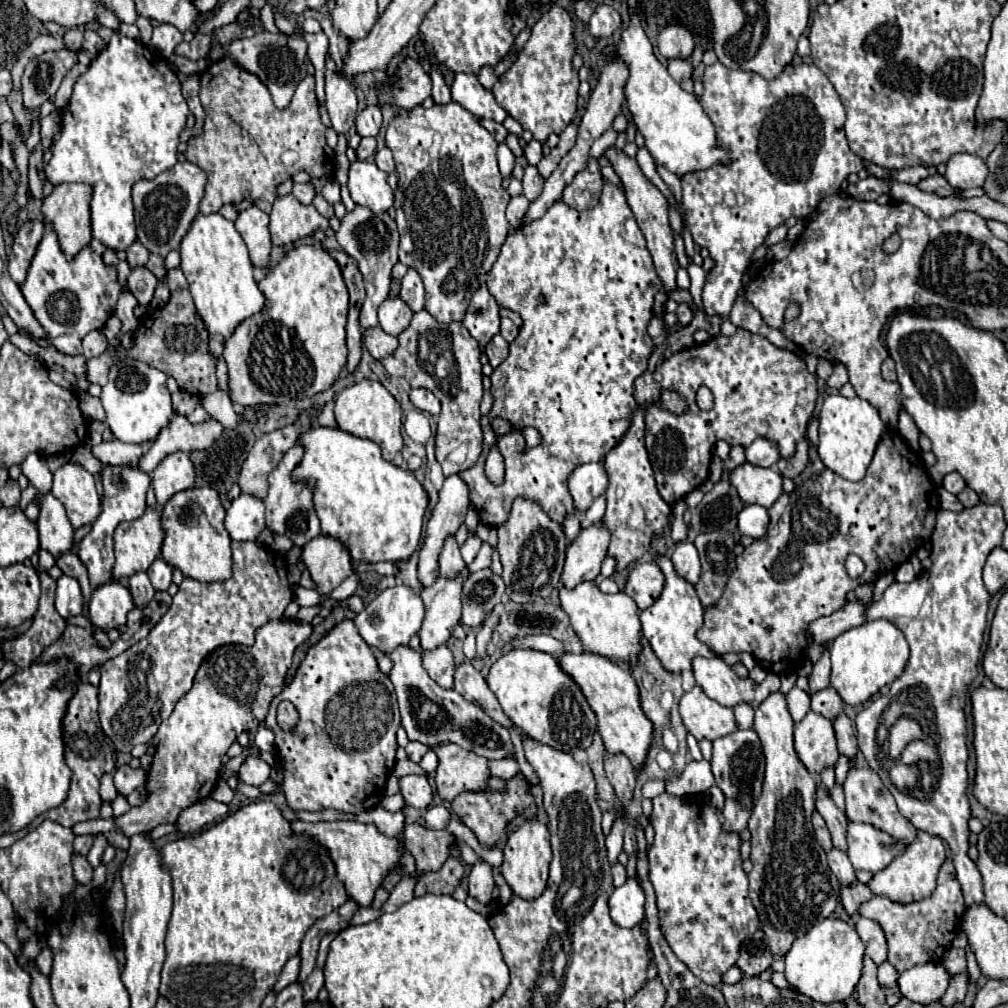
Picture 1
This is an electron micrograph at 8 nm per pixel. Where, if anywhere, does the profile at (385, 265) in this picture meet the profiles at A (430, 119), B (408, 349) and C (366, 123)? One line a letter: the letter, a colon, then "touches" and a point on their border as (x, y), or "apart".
A: touches (399, 239)
B: apart
C: apart

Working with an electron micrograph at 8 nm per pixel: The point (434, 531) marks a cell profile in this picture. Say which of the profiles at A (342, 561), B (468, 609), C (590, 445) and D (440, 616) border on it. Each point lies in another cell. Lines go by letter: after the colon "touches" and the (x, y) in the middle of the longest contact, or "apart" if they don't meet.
A: apart
B: apart
C: touches (467, 487)
D: touches (433, 583)

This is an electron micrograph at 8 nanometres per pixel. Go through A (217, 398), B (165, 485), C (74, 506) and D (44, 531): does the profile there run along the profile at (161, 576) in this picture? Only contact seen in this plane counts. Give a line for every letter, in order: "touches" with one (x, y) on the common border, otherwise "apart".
A: apart
B: apart
C: apart
D: apart

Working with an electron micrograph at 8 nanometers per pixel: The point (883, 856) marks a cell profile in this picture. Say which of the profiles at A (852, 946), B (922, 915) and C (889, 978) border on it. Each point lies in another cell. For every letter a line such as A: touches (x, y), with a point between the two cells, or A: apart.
A: apart
B: apart
C: apart

